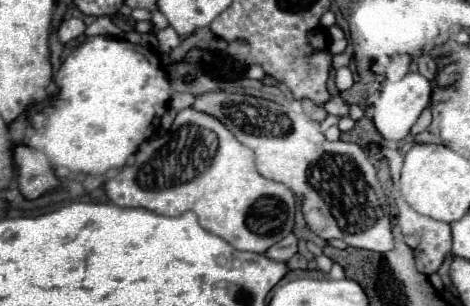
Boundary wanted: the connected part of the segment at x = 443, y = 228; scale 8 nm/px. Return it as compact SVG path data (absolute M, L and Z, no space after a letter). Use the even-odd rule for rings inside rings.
M402 197L396 199L398 221L406 245L414 253L414 261L420 273L430 277L440 269L452 247L450 225L416 213Z

